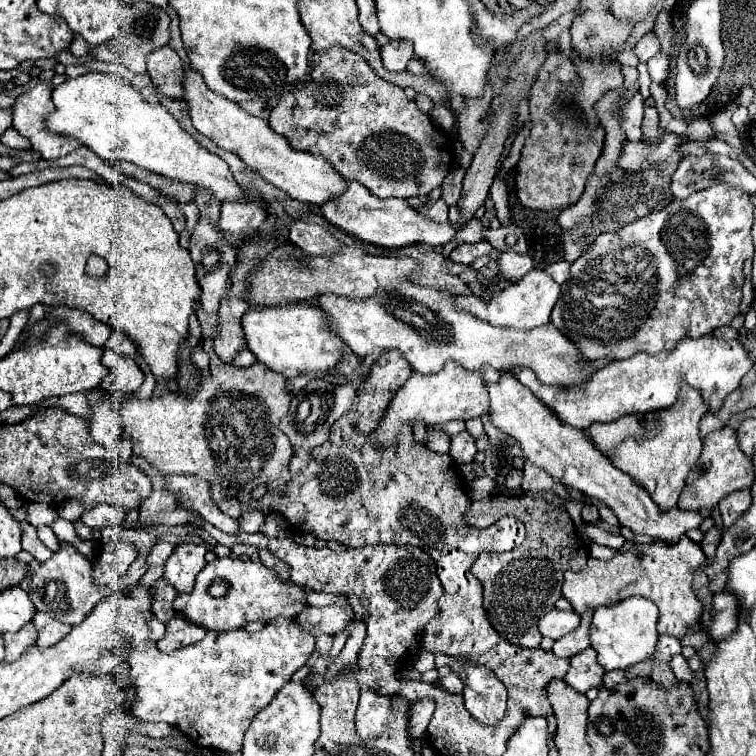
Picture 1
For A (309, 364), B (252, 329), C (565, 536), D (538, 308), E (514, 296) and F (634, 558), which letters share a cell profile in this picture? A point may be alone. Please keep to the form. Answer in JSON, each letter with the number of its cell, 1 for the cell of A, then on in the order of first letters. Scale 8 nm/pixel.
{"A":1,"B":1,"C":2,"D":3,"E":3,"F":4}

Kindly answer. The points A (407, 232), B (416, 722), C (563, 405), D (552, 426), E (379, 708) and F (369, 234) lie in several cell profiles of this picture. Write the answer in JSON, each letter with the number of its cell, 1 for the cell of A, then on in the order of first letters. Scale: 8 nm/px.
{"A":1,"B":2,"C":3,"D":4,"E":5,"F":1}

